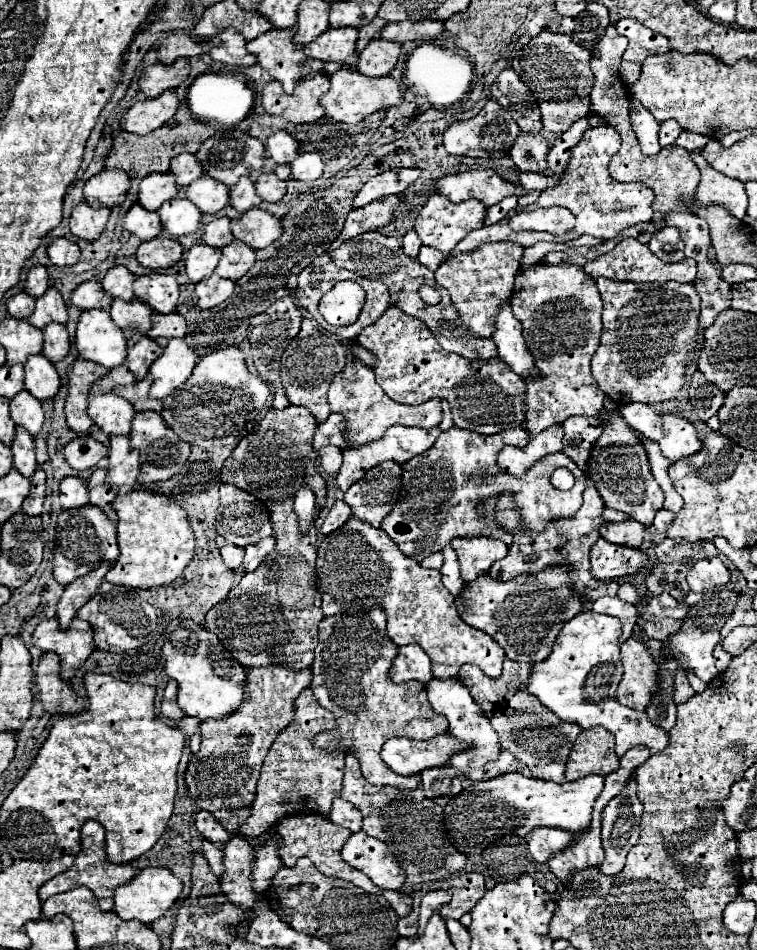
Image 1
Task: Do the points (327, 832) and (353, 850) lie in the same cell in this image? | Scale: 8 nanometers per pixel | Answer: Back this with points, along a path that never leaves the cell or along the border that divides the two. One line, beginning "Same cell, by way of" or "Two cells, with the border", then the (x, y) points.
Two cells, with the border (351, 833), (340, 851), (341, 856), (349, 866), (354, 867), (358, 871), (363, 871), (383, 890)

